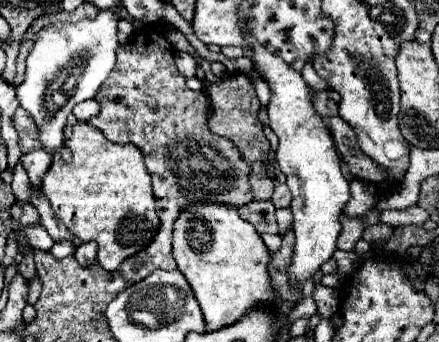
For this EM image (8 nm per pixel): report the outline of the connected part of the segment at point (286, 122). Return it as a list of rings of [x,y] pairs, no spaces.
[[[244,28],[244,40],[250,46],[250,60],[254,70],[262,76],[262,80],[270,86],[272,98],[268,104],[270,128],[280,140],[276,150],[276,160],[280,170],[286,174],[286,184],[292,190],[292,214],[294,214],[294,234],[296,248],[292,256],[292,264],[288,268],[290,280],[294,280],[294,288],[302,290],[302,284],[334,254],[336,240],[340,236],[340,214],[344,204],[350,198],[348,180],[340,170],[340,154],[334,146],[334,138],[324,122],[324,118],[316,112],[310,100],[310,88],[304,82],[302,74],[296,72],[290,64],[280,60],[280,56],[268,52],[262,44],[258,44],[250,30]]]

